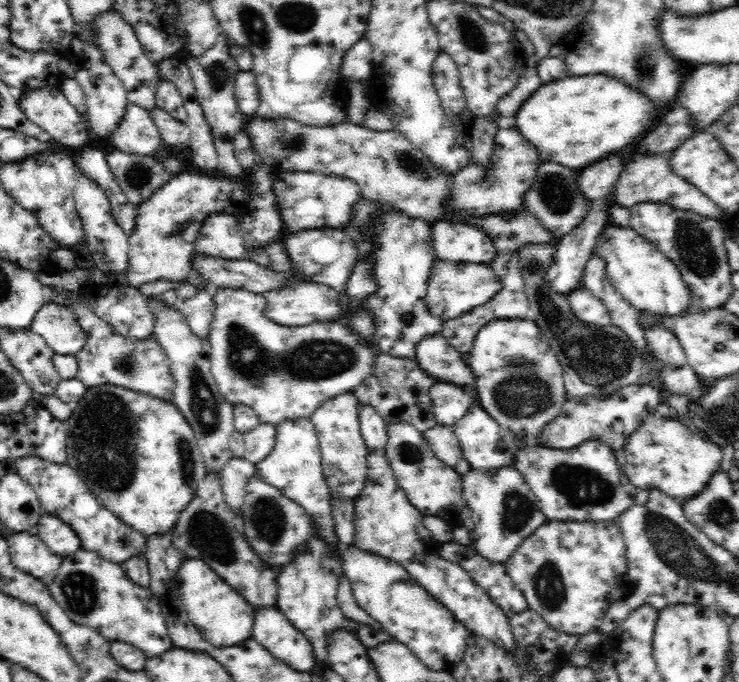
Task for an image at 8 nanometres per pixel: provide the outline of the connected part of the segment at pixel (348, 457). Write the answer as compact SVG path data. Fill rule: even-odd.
M352 392L342 393L330 400L324 401L314 412L309 419L314 423L316 434L320 443L321 463L323 466L326 482L330 487L331 497L338 499L354 499L356 500L365 488L368 473L368 447L365 445L365 440L362 438L359 423L359 402Z

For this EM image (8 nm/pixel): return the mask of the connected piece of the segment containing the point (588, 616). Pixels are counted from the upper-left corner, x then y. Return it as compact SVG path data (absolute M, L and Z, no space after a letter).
M546 521L520 543L504 565L512 582L525 596L528 608L542 616L550 628L573 635L597 631L608 607L633 590L633 582L627 576L627 548L617 522Z

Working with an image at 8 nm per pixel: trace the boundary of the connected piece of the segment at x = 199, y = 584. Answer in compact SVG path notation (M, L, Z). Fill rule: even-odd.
M185 558L175 577L169 582L169 586L168 593L172 594L179 604L182 602L180 605L184 606L188 618L194 622L196 628L204 628L200 632L204 640L210 644L214 646L240 644L244 639L251 638L250 630L252 630L256 608L252 607L236 589L220 578L203 560Z

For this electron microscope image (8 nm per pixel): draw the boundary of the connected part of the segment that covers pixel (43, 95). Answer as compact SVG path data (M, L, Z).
M59 86L24 91L19 97L19 105L26 118L48 132L52 136L52 141L57 144L72 152L91 144L92 136L88 132L90 128L86 117L70 104Z

